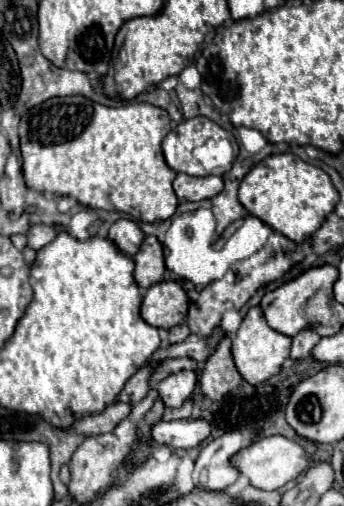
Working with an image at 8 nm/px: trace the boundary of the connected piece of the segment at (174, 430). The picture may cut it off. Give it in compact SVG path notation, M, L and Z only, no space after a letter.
M204 419L158 421L152 427L152 441L176 449L194 449L210 435L210 423Z

